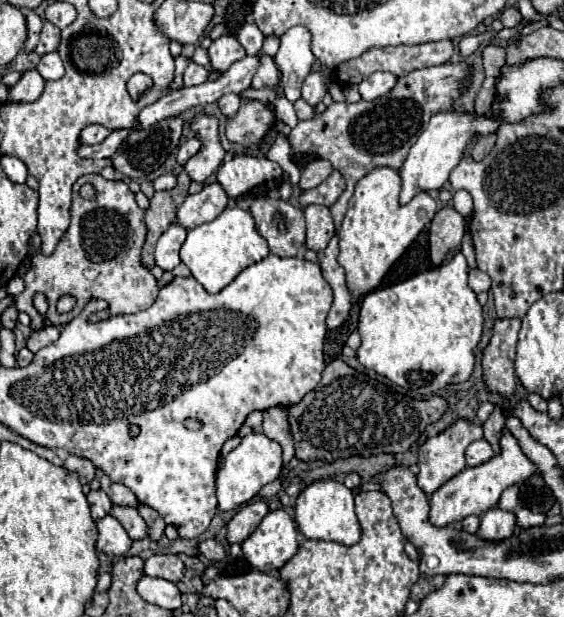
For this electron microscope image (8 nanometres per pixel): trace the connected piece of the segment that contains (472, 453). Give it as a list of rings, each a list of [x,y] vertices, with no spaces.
[[[476,440],[466,448],[466,464],[468,466],[478,466],[484,464],[486,460],[490,460],[494,456],[492,446],[486,440]]]

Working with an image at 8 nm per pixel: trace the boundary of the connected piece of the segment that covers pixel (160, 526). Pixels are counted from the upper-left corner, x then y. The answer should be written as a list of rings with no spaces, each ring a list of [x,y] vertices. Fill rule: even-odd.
[[[138,504],[136,510],[140,512],[140,516],[143,517],[147,524],[149,537],[156,541],[164,535],[166,524],[156,510],[152,510],[152,508],[144,506],[144,504]]]

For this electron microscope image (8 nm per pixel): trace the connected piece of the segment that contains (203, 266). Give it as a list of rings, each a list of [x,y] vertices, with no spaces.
[[[228,206],[212,222],[200,224],[188,232],[188,238],[180,250],[180,258],[190,268],[192,276],[206,288],[206,292],[216,294],[226,288],[244,268],[266,258],[268,252],[268,242],[258,234],[252,214],[238,206]]]

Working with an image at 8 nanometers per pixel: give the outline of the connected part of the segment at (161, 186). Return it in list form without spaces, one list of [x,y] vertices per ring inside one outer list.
[[[162,174],[160,178],[154,180],[156,190],[172,190],[172,188],[176,188],[176,184],[178,184],[178,180],[174,174]]]

